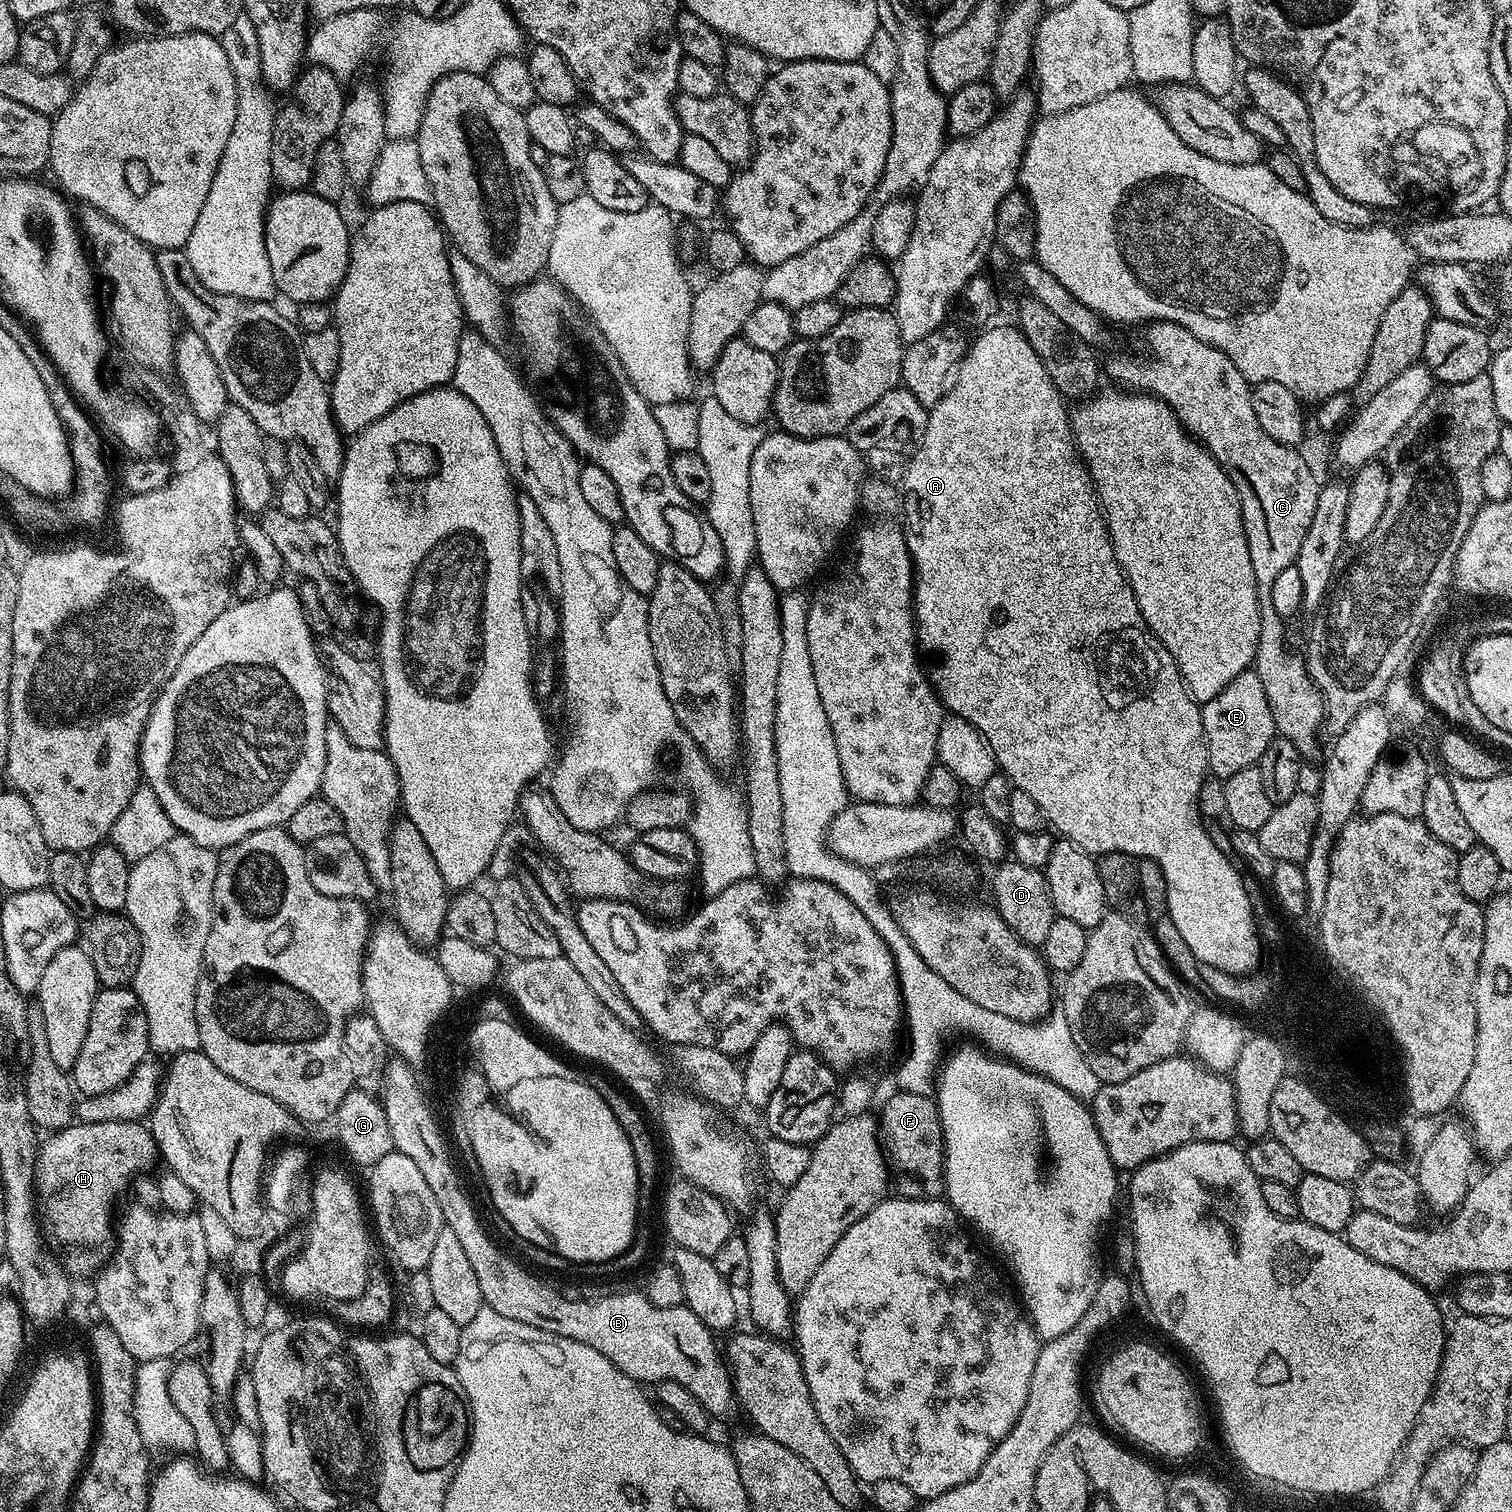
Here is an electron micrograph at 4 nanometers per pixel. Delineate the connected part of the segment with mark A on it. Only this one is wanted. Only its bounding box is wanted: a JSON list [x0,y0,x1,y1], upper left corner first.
[902,324,1262,977]

